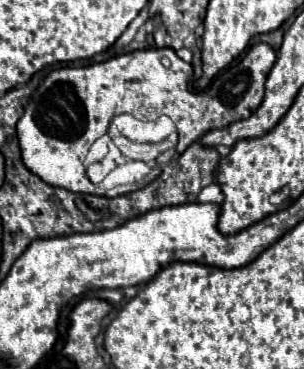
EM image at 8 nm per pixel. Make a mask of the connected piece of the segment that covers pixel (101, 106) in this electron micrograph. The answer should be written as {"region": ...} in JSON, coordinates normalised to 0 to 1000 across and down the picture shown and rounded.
{"region":[[[832,122],[793,165],[734,187],[727,257],[694,257],[691,247],[622,244],[615,225],[628,214],[628,176],[589,160],[556,127],[385,149],[345,171],[293,182],[174,187],[102,257],[102,274],[89,279],[82,306],[56,333],[76,442],[155,501],[240,523],[391,534],[424,518],[451,518],[457,501],[405,501],[345,518],[293,491],[273,453],[273,431],[293,398],[313,377],[352,360],[352,344],[378,312],[431,306],[451,322],[516,322],[530,312],[563,317],[589,355],[582,415],[602,415],[681,355],[747,344],[786,322],[813,322],[859,285],[872,214],[905,160],[911,149],[891,122]]]}

